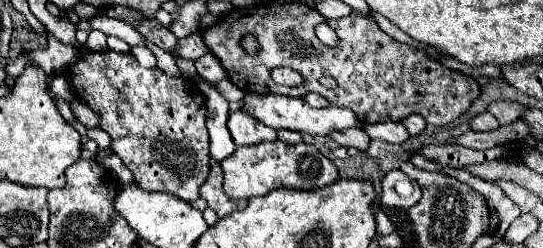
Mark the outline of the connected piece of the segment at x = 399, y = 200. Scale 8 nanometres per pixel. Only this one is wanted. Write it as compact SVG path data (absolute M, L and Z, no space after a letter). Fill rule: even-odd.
M391 170L383 178L381 188L381 202L383 206L397 206L397 208L411 208L419 200L419 184L405 176L401 170Z

